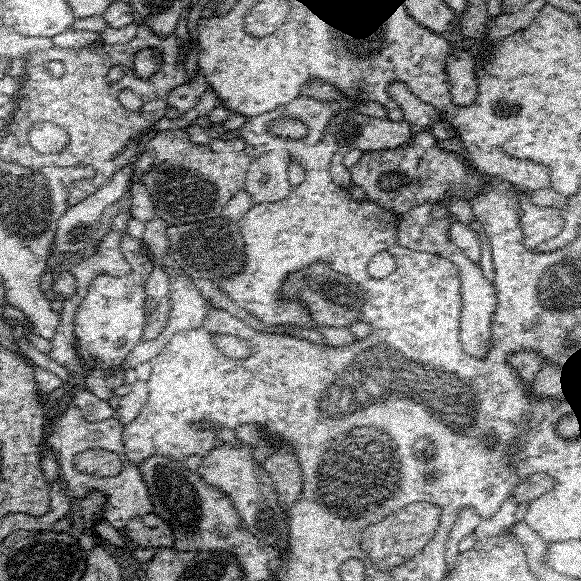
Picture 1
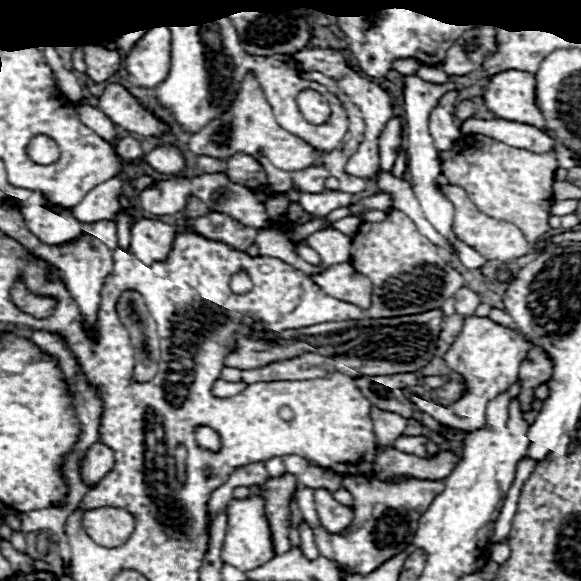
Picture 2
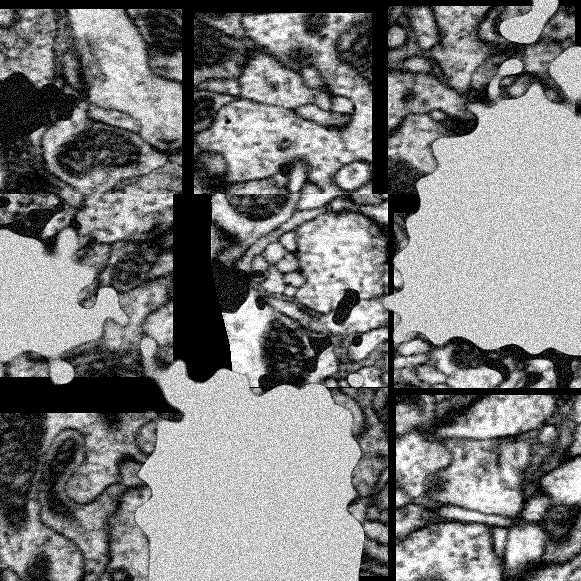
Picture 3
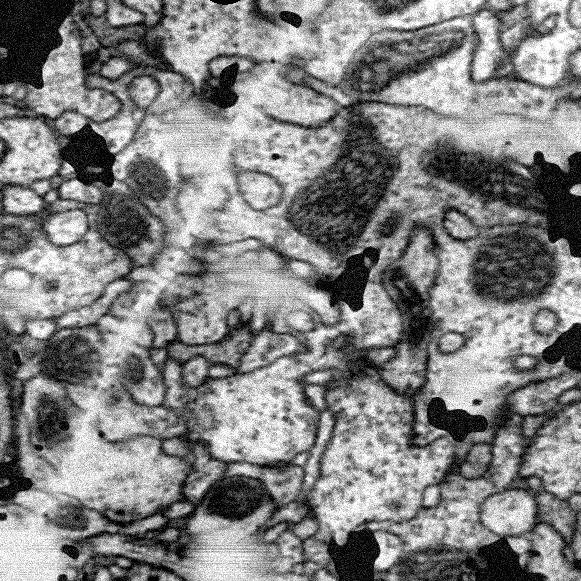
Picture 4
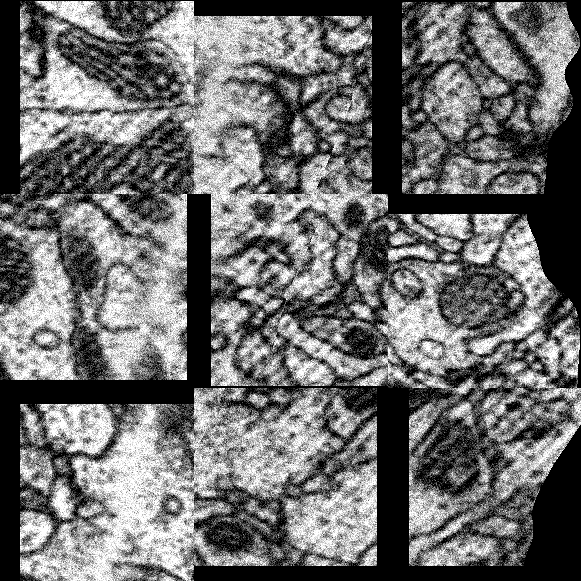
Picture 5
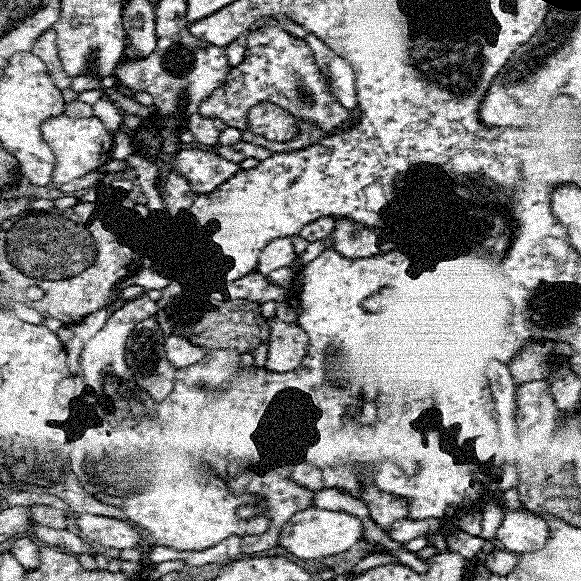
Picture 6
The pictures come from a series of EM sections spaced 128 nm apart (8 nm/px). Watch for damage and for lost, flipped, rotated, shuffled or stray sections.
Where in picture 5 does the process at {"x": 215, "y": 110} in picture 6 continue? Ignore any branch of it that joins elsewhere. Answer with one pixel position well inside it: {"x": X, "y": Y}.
{"x": 255, "y": 107}

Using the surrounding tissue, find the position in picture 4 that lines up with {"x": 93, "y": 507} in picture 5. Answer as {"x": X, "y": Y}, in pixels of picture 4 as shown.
{"x": 437, "y": 484}

